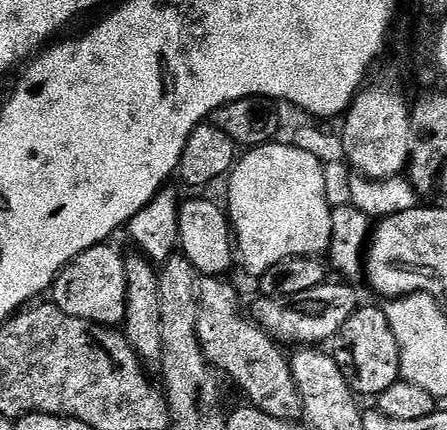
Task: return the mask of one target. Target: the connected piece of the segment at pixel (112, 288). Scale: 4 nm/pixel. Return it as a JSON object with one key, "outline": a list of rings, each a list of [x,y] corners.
{"outline":[[[99,244],[79,254],[59,272],[51,286],[51,301],[67,316],[81,317],[91,323],[115,327],[122,324],[127,300],[124,256],[112,244]]]}

